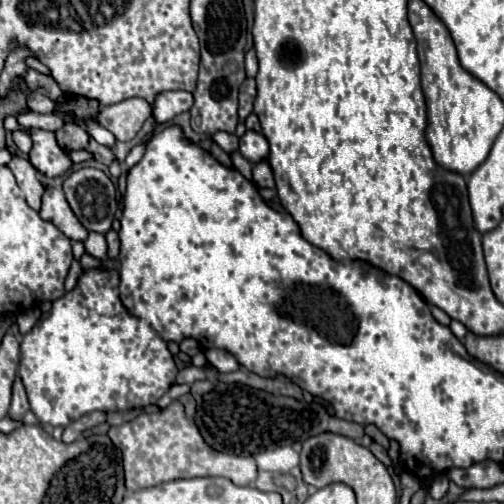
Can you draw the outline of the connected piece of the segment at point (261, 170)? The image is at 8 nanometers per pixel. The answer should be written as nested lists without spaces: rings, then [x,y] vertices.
[[[259,162],[253,168],[253,180],[257,186],[261,188],[275,188],[275,180],[273,180],[273,172],[269,168],[267,162]]]

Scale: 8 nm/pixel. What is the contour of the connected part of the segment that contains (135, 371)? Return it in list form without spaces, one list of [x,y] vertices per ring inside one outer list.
[[[93,268],[77,280],[71,292],[53,302],[47,318],[39,320],[33,330],[23,336],[19,376],[37,420],[49,426],[69,426],[73,420],[95,410],[115,412],[155,404],[175,382],[177,366],[167,342],[151,324],[133,316],[123,306],[119,298],[119,272]]]

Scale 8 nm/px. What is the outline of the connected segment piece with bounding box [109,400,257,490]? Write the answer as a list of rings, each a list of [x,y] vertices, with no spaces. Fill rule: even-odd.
[[[173,400],[167,408],[141,414],[135,420],[111,426],[109,436],[113,444],[123,452],[123,468],[125,468],[125,486],[127,490],[151,488],[163,482],[179,480],[179,478],[197,478],[197,476],[223,476],[229,478],[237,486],[249,486],[257,478],[257,464],[249,456],[231,456],[225,452],[213,450],[197,430],[195,422],[185,416],[185,408],[179,400]]]

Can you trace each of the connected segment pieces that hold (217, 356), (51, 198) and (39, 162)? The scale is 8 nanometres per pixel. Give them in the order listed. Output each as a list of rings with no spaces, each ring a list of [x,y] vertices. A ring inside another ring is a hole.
[[[213,348],[213,350],[207,350],[205,352],[205,358],[221,372],[235,372],[241,368],[241,364],[237,362],[237,358],[227,352],[227,350],[221,350],[221,348]]]
[[[47,188],[43,194],[43,206],[41,206],[41,218],[55,224],[67,238],[71,240],[79,240],[83,242],[87,238],[87,230],[85,226],[77,220],[77,216],[73,214],[73,210],[69,208],[63,190],[59,188]]]
[[[31,130],[31,138],[33,138],[33,148],[29,152],[29,160],[39,174],[53,178],[53,176],[61,176],[69,170],[71,160],[57,146],[53,132]]]

